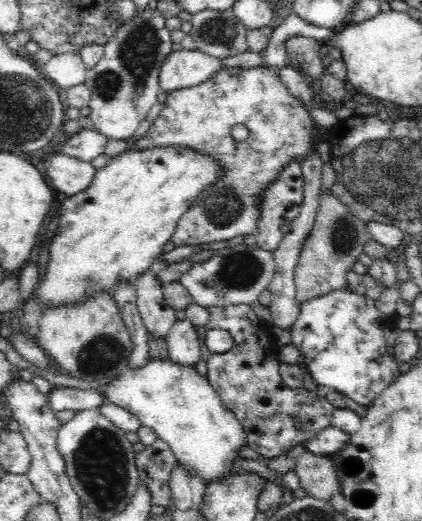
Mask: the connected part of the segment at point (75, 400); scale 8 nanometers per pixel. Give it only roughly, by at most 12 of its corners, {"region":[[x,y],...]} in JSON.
{"region":[[46,387],[54,412],[88,410],[105,402],[98,389]]}

